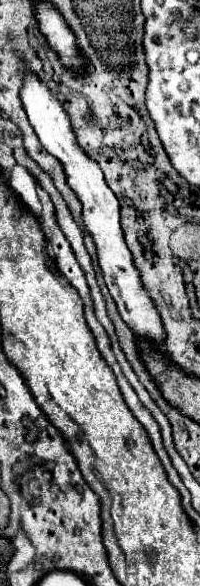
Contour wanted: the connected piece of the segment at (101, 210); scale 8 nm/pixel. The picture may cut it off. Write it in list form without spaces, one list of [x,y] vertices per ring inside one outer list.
[[[24,65],[24,79],[22,79],[22,87],[20,87],[20,101],[24,105],[28,121],[34,127],[42,147],[64,165],[66,181],[84,205],[82,219],[84,219],[86,231],[92,233],[92,237],[94,237],[94,243],[98,249],[98,263],[104,273],[106,287],[108,287],[110,295],[114,297],[124,323],[134,331],[136,337],[146,337],[158,345],[164,343],[164,327],[162,327],[160,315],[158,315],[156,307],[152,305],[148,293],[142,289],[140,275],[132,265],[132,255],[122,237],[118,199],[106,185],[98,163],[94,163],[94,159],[90,159],[86,155],[86,151],[82,151],[82,147],[78,145],[76,135],[70,127],[70,117],[66,115],[62,103],[58,103],[58,97],[50,91],[50,87],[46,87],[46,83],[42,83],[40,75],[30,71],[26,65]]]

